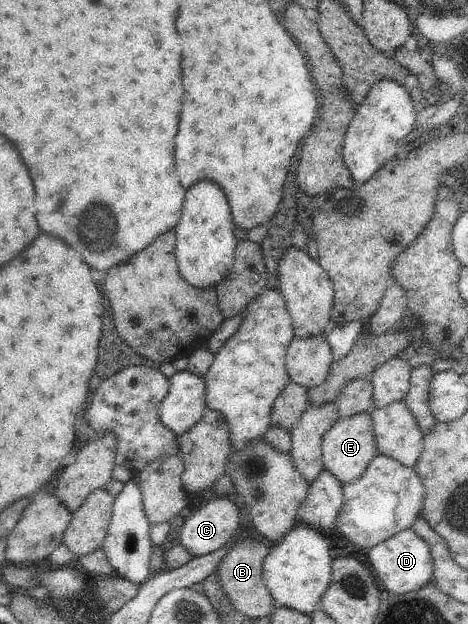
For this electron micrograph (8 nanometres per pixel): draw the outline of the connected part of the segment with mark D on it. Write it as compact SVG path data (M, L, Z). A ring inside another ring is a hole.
M410 528L399 532L386 542L376 545L368 550L368 560L372 566L372 574L376 576L381 588L392 594L404 594L419 591L430 582L433 582L433 570L435 569L428 542L418 536L418 533Z

